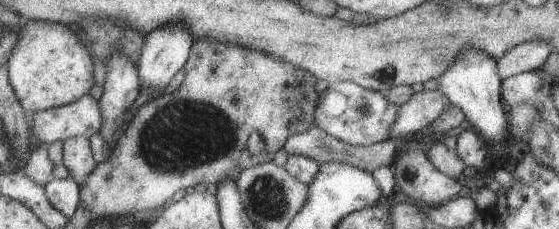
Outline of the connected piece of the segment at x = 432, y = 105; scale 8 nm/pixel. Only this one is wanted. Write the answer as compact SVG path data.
M422 90L411 94L411 98L399 105L397 116L387 130L387 140L391 138L404 138L406 134L414 134L427 128L443 110L450 104L439 90Z

